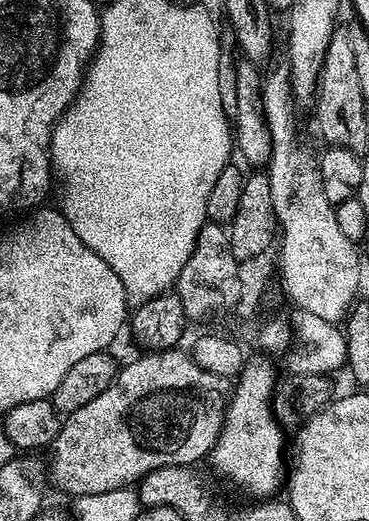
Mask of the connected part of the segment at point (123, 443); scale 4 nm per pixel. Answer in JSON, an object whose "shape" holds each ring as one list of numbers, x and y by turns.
{"shape":[[182,348,173,350,156,350,143,353,143,358,138,358,135,362,123,365,114,378,114,382,96,400,88,400,84,408,80,408,76,413,69,415,63,421,62,431,56,436,52,447,54,455,50,458,50,478,62,490,71,490,74,496,84,494,106,493,109,490,116,490,122,487,133,487,141,482,143,476,152,472,156,468,165,466,194,466,198,461,205,459,210,451,214,449,218,442,218,437,222,431,222,421,226,419,226,408,228,405,228,382,227,379,216,376,212,372,204,372,200,364,196,364,189,353,186,354]]}

